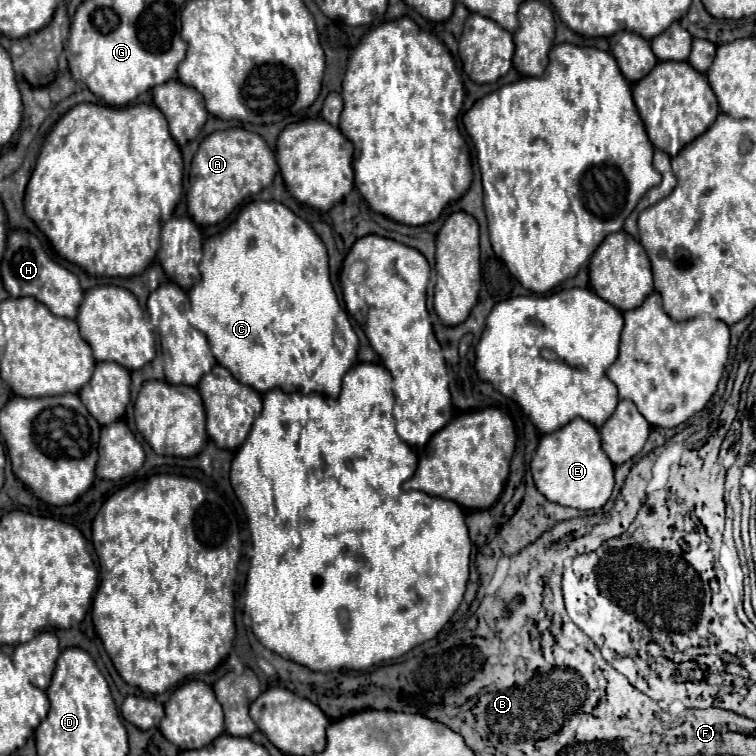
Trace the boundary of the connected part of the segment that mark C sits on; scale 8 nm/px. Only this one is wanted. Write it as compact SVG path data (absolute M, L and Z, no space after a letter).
M250 201L246 203L236 221L226 227L222 233L210 237L206 243L204 243L204 254L202 251L202 257L198 261L198 271L200 265L200 273L202 273L202 279L198 285L194 285L188 295L190 295L190 311L188 311L188 319L192 323L192 327L198 327L206 337L208 337L208 343L212 347L212 353L216 357L216 361L226 367L228 371L232 371L232 375L236 375L236 379L244 385L250 385L254 387L256 391L260 393L266 393L270 389L282 389L286 393L292 393L292 391L298 391L298 393L324 393L328 397L336 397L340 393L340 381L344 377L344 373L356 363L356 353L358 353L358 337L350 325L350 319L346 315L346 311L340 307L338 299L336 299L336 293L332 289L332 283L330 283L330 273L328 273L328 255L326 255L326 247L324 243L320 241L320 237L314 233L314 229L304 221L300 219L298 215L294 215L286 205L278 203L278 201Z

